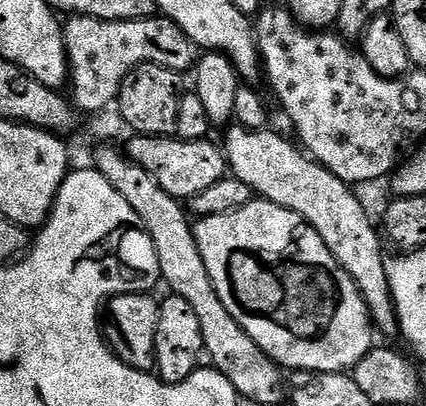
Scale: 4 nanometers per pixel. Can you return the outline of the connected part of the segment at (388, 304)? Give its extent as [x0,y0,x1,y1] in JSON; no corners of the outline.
[224,125,399,335]

